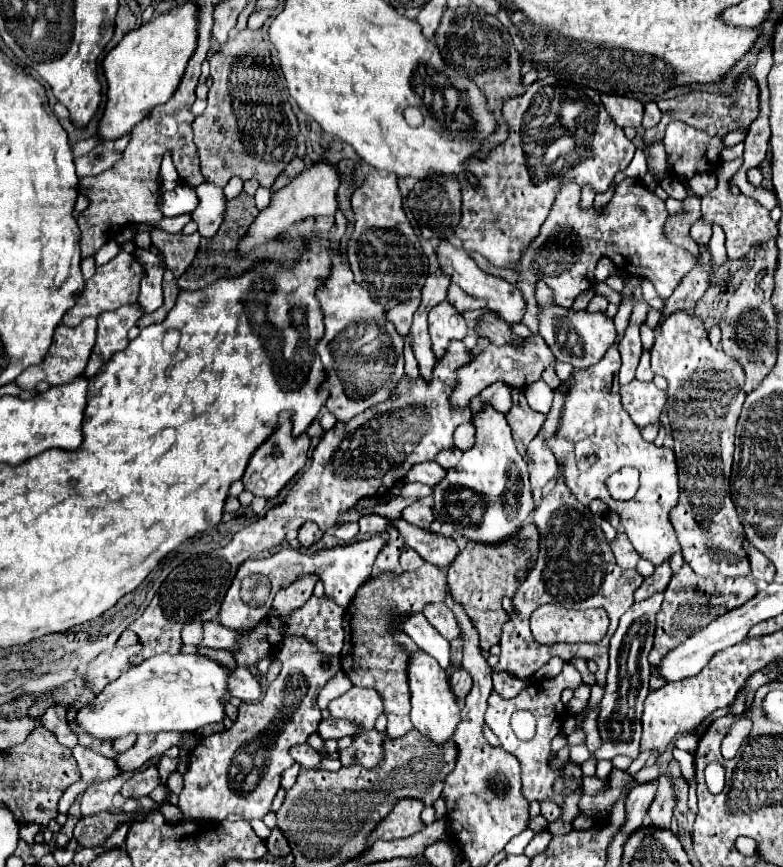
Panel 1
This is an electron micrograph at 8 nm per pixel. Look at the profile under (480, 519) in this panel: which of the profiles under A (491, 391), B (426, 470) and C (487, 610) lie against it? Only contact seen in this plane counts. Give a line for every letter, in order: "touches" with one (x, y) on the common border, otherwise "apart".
A: touches (494, 408)
B: touches (440, 480)
C: touches (499, 543)

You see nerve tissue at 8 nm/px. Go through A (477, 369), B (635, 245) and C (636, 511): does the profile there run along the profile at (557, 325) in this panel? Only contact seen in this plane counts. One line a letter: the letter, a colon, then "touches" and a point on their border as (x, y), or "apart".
A: touches (547, 346)
B: touches (551, 300)
C: touches (595, 363)

